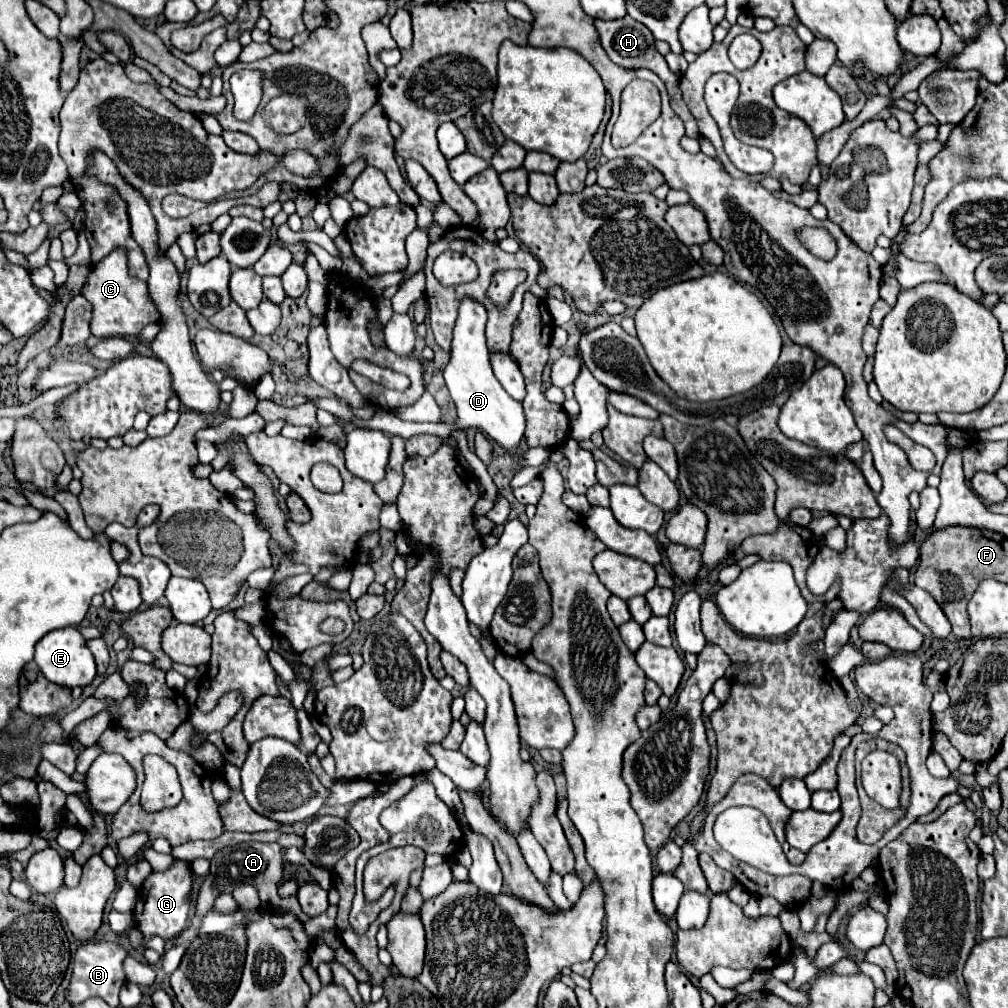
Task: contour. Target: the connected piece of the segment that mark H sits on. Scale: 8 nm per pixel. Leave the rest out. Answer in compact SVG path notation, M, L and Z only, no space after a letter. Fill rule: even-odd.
M624 16L624 18L620 18L620 20L596 20L596 28L598 28L598 32L600 32L602 48L606 50L606 54L610 56L610 60L614 60L616 64L620 64L620 66L624 66L624 68L632 68L632 70L636 70L636 68L648 68L648 70L652 70L654 74L658 74L658 78L660 78L660 80L666 84L666 88L668 88L670 104L673 110L682 118L682 122L684 122L684 126L686 126L686 136L698 138L700 134L698 134L696 120L694 120L694 116L692 116L687 105L684 104L684 100L682 100L682 92L680 92L679 86L680 76L674 74L674 72L668 68L664 56L656 50L652 32L648 32L648 28L644 28L644 24L632 20L630 16Z

